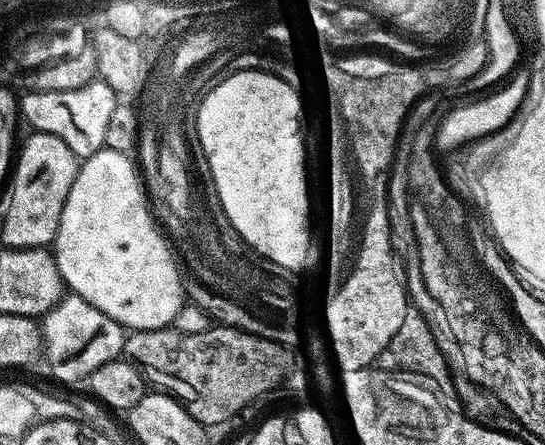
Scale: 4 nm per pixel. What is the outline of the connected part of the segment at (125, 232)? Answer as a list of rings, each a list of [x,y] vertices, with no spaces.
[[[104,147],[103,151],[95,152],[80,163],[77,178],[69,190],[69,196],[65,198],[65,208],[61,210],[59,229],[53,241],[53,255],[55,257],[55,265],[59,268],[64,285],[74,295],[79,296],[85,302],[89,302],[97,310],[101,310],[101,314],[113,318],[118,324],[122,324],[124,329],[148,332],[154,328],[166,328],[172,325],[177,318],[178,312],[181,311],[185,304],[151,304],[151,259],[157,254],[157,248],[155,248],[155,230],[157,232],[157,224],[152,219],[153,215],[149,207],[145,184],[143,186],[142,182],[139,181],[139,176],[135,173],[134,166],[131,165],[131,159],[132,157],[126,152],[115,152],[111,148]]]

